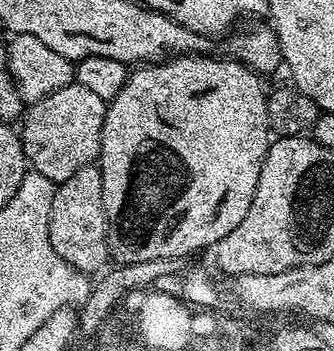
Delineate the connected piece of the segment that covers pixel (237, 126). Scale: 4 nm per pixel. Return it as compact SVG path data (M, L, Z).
M185 54L161 60L158 64L145 64L129 71L128 81L118 90L114 99L107 101L108 109L102 126L102 142L98 167L102 174L102 206L108 219L108 254L117 265L130 262L154 262L154 258L191 257L191 252L200 252L203 248L211 249L242 218L246 218L246 210L250 210L250 202L254 202L254 190L258 186L258 174L262 174L262 162L268 153L270 129L266 118L266 88L260 85L261 77L241 64L239 60L223 58L215 60L209 54Z

